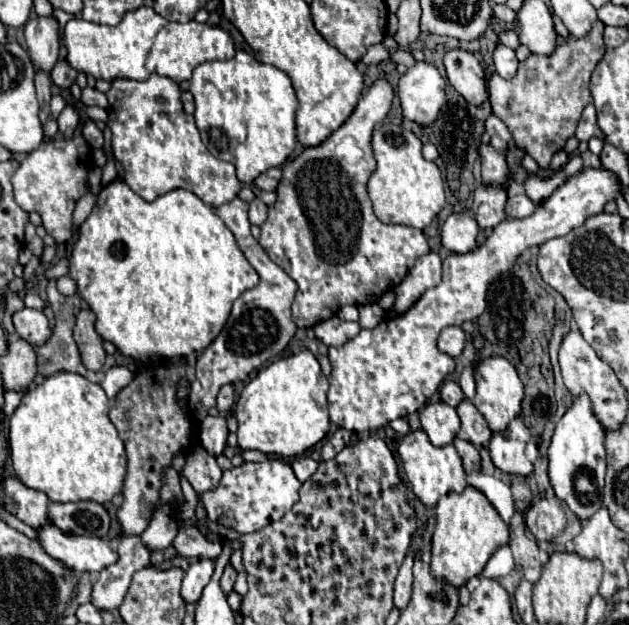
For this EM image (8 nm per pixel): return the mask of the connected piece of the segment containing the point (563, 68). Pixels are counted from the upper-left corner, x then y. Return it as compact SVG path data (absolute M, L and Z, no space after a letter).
M598 21L594 25L594 29L590 31L588 37L584 37L584 39L570 37L568 41L558 39L556 51L552 55L548 55L548 57L530 55L526 61L520 63L520 69L518 69L518 73L516 73L514 79L502 79L498 75L492 75L490 81L488 81L492 113L496 117L500 117L508 125L508 129L510 129L516 145L520 149L524 149L526 153L530 153L536 159L536 163L542 169L546 169L546 171L550 169L552 155L556 151L564 149L566 141L574 135L576 125L578 125L578 121L582 117L584 107L588 103L592 103L592 95L590 95L590 87L588 87L590 85L590 75L592 75L592 71L596 69L596 65L600 63L600 59L606 53L606 45L602 41L602 31L604 31L604 25Z

